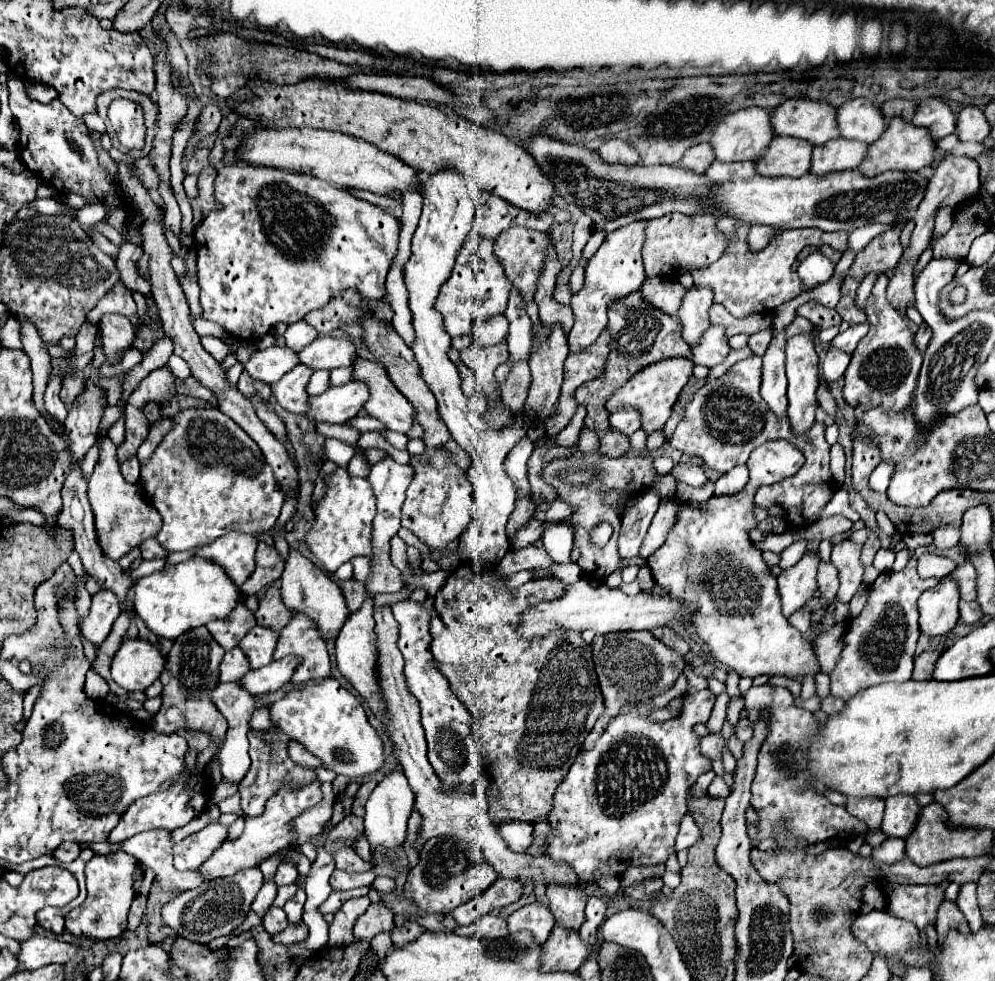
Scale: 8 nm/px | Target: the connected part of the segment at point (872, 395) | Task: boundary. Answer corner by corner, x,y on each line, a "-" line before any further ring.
879,274
875,280
873,292
865,304
871,330
863,340
859,340
859,346
851,356
851,364
845,370
843,396
847,404
857,410
857,414
869,410
871,406
883,406
885,410
905,410
911,406
915,382
923,362
923,356
917,350
907,324
903,322
903,314
895,310
885,298
887,282
889,278
885,274

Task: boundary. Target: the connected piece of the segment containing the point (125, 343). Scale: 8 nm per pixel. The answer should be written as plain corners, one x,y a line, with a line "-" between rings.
107,314
99,322
99,330
103,336
103,350
107,354
107,362
115,364
121,360
123,352
133,344
135,334
129,318
121,314

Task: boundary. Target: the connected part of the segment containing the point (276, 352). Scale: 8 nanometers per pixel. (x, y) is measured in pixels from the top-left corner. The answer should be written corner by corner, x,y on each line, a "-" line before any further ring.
273,346
273,348
267,348
267,350
253,352
251,358
247,360
247,364
243,366
243,370
253,380
261,380
265,384
273,384
287,370
291,370
293,366
297,366
297,352
293,352
291,348

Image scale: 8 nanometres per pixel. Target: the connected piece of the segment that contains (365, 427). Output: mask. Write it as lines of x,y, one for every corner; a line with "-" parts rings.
357,416
355,420
349,420
347,424
357,428
359,432
381,432
381,430
385,430
385,424
379,422
377,418
373,418
373,416
365,416
365,418

